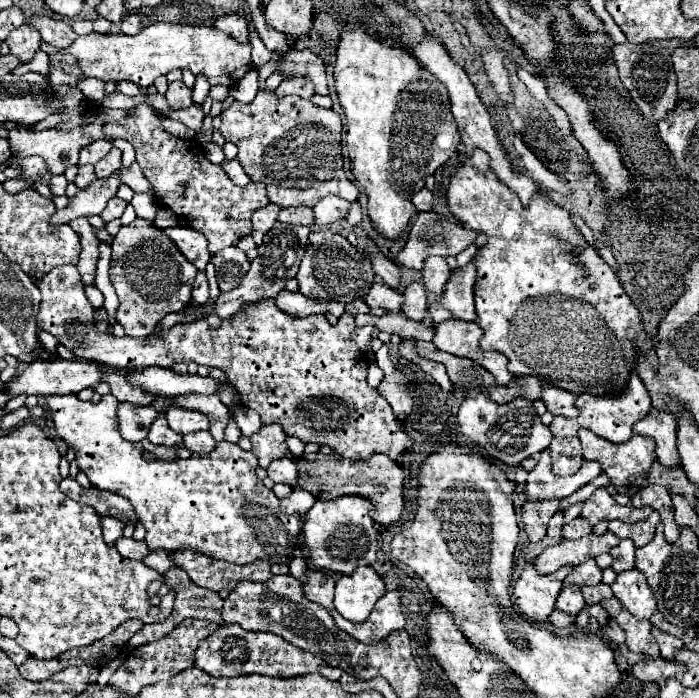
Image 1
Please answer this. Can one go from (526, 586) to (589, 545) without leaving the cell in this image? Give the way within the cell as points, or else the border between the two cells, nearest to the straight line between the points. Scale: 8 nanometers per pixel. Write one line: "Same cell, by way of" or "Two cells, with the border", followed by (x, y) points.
Two cells, with the border (533, 562), (536, 572), (539, 572), (543, 575), (553, 574), (554, 572), (557, 572), (560, 568), (563, 568), (564, 566), (570, 565), (573, 567)

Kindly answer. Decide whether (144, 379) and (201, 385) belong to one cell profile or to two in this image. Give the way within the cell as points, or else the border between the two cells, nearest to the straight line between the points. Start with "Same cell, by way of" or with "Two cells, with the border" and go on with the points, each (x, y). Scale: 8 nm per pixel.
Same cell, by way of (172, 384)

